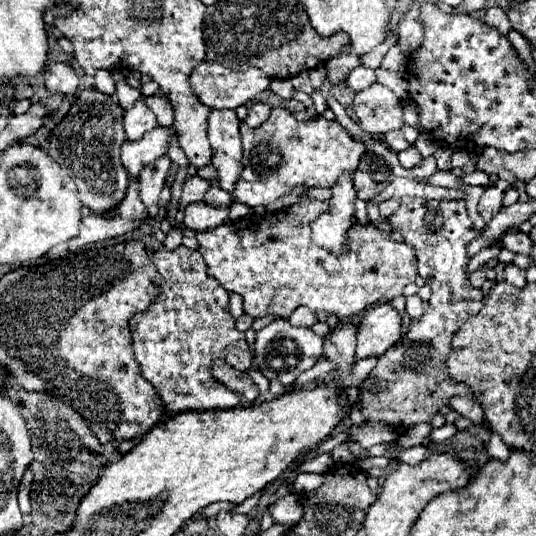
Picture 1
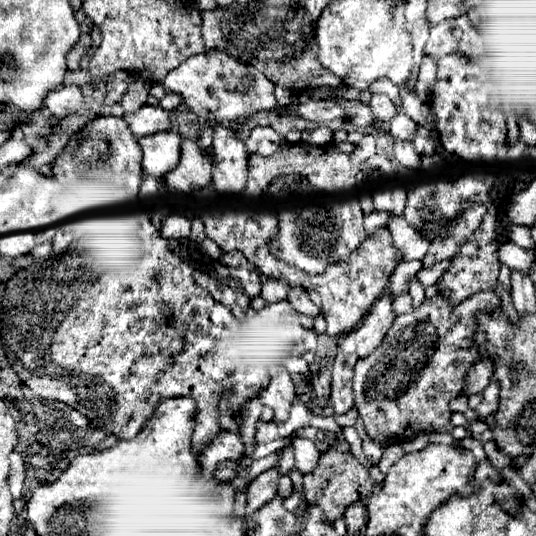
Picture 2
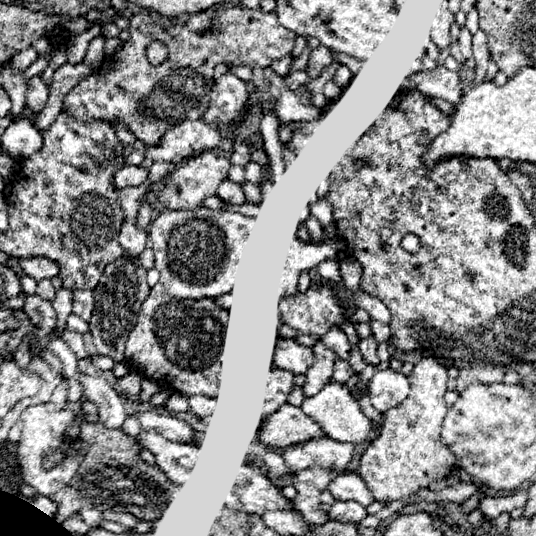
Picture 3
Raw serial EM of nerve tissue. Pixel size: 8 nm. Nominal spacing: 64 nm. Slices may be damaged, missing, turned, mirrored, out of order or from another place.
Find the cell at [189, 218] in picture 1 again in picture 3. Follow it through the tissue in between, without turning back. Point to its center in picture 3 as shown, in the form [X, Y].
[336, 341]

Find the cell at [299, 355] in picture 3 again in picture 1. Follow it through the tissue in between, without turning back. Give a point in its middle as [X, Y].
[216, 197]

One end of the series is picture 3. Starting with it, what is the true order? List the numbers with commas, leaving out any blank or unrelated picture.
3, 2, 1

